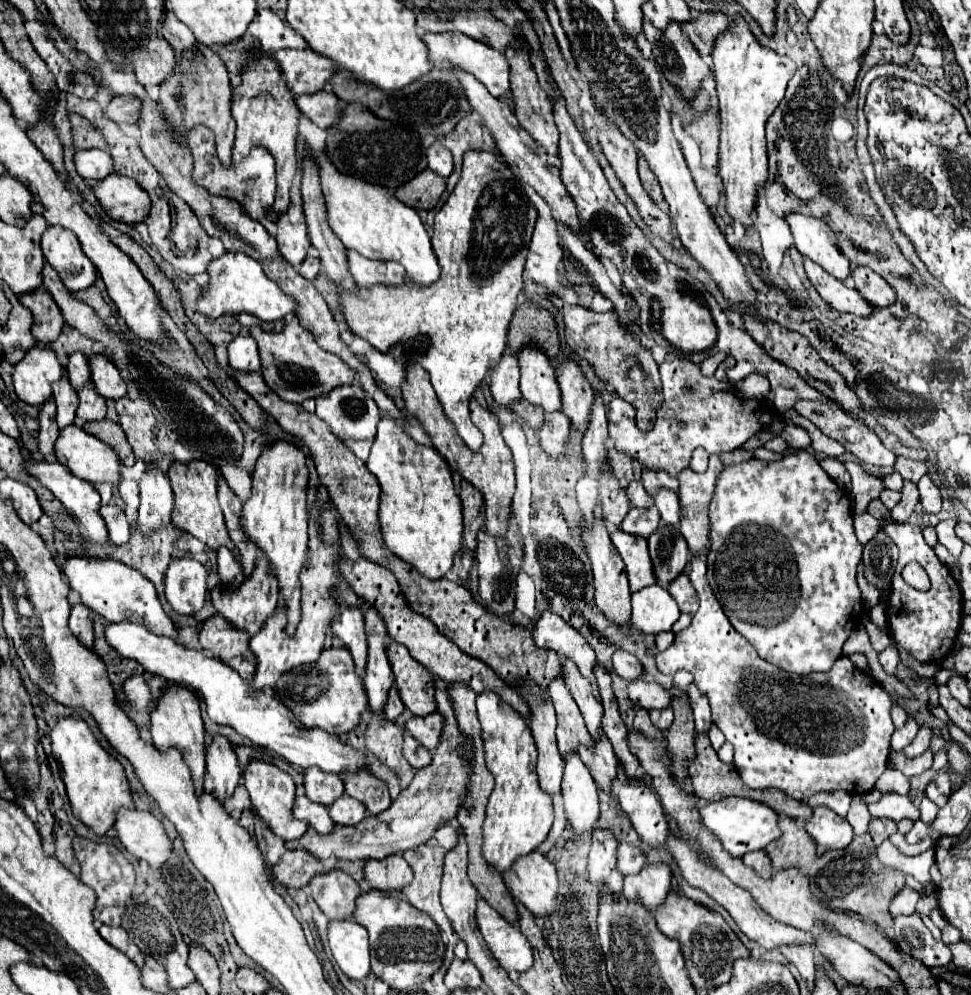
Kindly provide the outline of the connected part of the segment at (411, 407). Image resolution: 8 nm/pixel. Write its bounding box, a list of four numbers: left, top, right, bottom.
[402,365,516,537]

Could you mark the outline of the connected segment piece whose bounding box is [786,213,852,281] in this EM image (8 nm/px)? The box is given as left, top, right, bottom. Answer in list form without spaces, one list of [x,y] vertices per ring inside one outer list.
[[[792,213],[786,217],[786,221],[794,235],[794,245],[804,257],[812,259],[840,281],[852,275],[850,261],[844,257],[844,253],[838,247],[836,235],[822,219]]]

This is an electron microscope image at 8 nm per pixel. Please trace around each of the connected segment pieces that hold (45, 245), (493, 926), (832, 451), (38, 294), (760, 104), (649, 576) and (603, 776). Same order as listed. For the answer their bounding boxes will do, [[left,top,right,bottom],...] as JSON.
[[40,227,96,291],[476,899,534,973],[786,411,846,457],[18,285,64,343],[712,17,796,229],[610,529,656,591],[578,731,618,793]]

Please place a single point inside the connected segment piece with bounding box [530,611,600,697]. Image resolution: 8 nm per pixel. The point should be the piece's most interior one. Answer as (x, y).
(550, 631)

